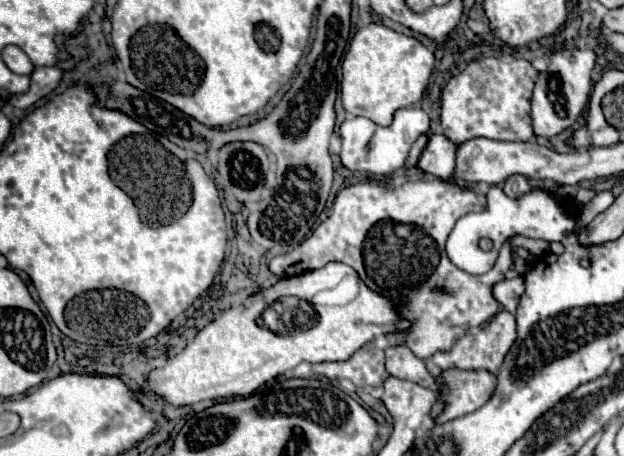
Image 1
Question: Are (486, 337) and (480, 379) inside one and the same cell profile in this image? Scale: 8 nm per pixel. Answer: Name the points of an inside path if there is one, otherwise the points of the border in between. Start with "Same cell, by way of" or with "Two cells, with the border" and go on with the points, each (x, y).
Two cells, with the border (435, 377), (451, 368), (458, 368), (459, 370), (487, 369), (496, 375)

